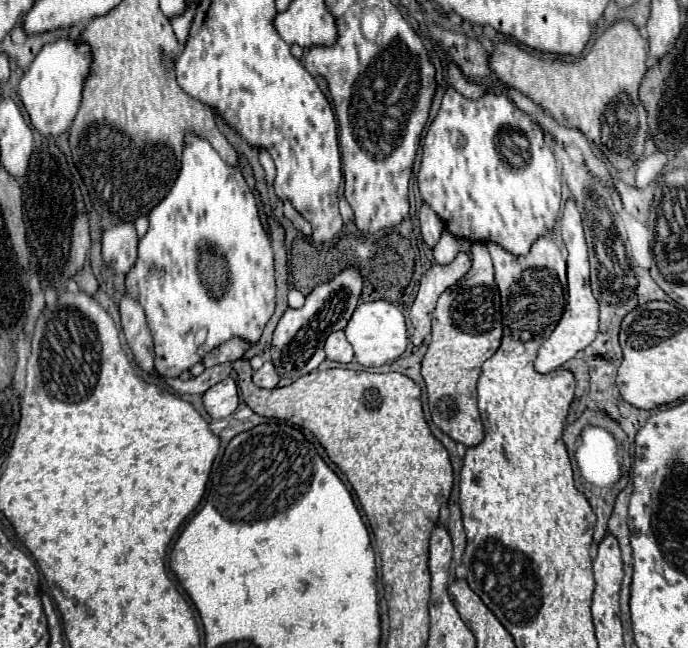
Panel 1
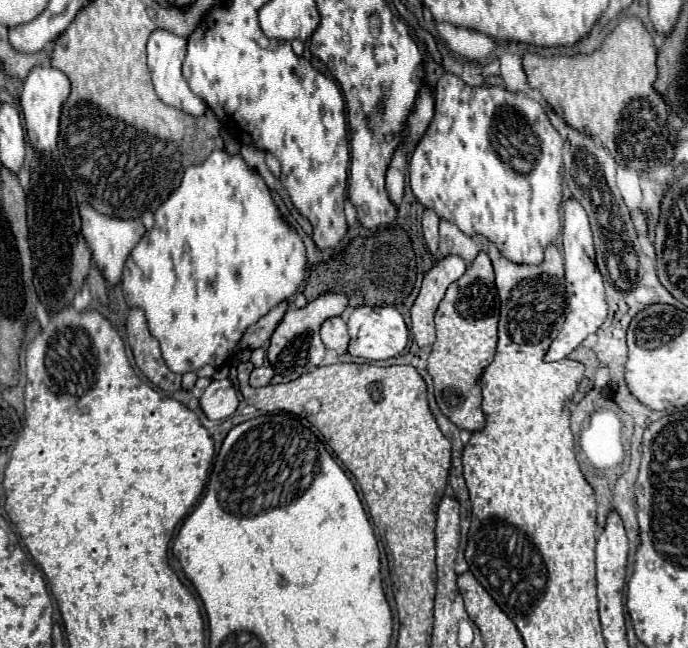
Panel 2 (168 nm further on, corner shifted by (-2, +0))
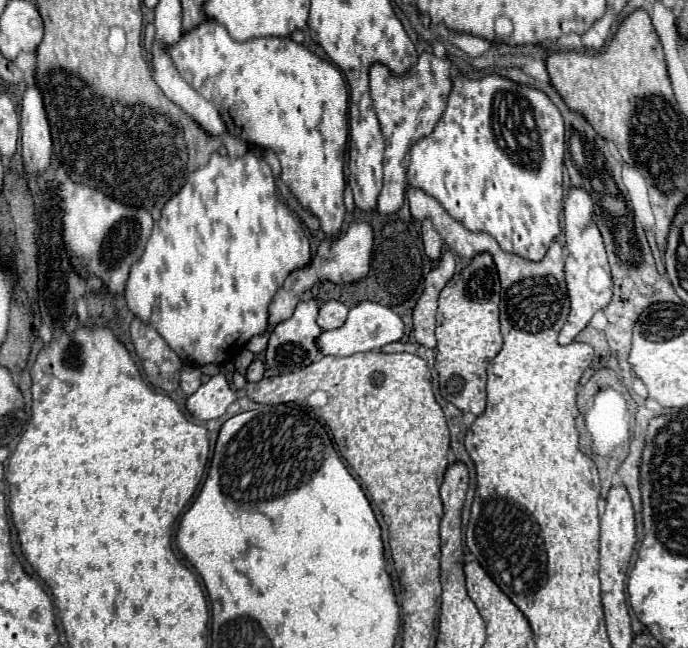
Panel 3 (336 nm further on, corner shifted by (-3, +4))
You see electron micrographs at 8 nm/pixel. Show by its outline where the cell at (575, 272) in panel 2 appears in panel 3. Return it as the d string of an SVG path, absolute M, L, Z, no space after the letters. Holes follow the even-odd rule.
M570 188L568 198L564 202L564 236L566 236L566 250L568 250L565 261L565 281L570 298L570 316L564 328L560 330L558 336L560 344L570 344L576 338L576 334L588 326L590 318L598 310L606 308L612 298L610 266L592 208L594 208L592 198L584 188Z

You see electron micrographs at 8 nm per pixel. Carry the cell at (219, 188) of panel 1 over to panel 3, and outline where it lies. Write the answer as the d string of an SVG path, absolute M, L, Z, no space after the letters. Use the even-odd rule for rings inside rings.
M216 152L216 154L212 154L210 162L204 168L198 168L190 174L188 182L182 186L182 190L176 196L172 196L166 202L166 206L162 208L162 218L154 224L152 236L148 240L148 246L146 246L142 258L130 270L130 278L128 278L128 284L126 284L126 302L128 302L128 308L142 322L154 326L160 332L160 336L180 356L182 362L198 364L198 366L202 366L202 364L220 364L220 362L226 362L226 360L234 358L246 346L246 342L252 336L264 334L268 330L268 306L270 306L274 294L278 292L278 288L282 286L282 282L286 280L286 276L292 270L302 268L308 262L310 262L310 244L308 244L308 238L304 234L304 228L302 228L300 220L278 200L274 176L272 176L268 164L260 158L256 158L250 152L246 152L240 158L220 156Z

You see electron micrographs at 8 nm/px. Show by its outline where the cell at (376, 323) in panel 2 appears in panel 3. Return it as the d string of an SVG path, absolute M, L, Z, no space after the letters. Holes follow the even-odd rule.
M360 302L354 308L350 308L346 322L340 328L324 330L316 338L316 346L322 354L332 356L352 356L358 352L370 352L380 350L382 346L396 342L404 336L404 324L396 312L392 312L388 306L382 306L378 302Z

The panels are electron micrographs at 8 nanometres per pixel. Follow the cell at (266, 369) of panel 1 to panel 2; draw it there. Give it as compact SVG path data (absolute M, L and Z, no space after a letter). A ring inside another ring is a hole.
M261 366L261 368L255 368L251 372L251 384L257 388L257 386L267 386L271 382L271 378L275 376L275 370L271 366Z

